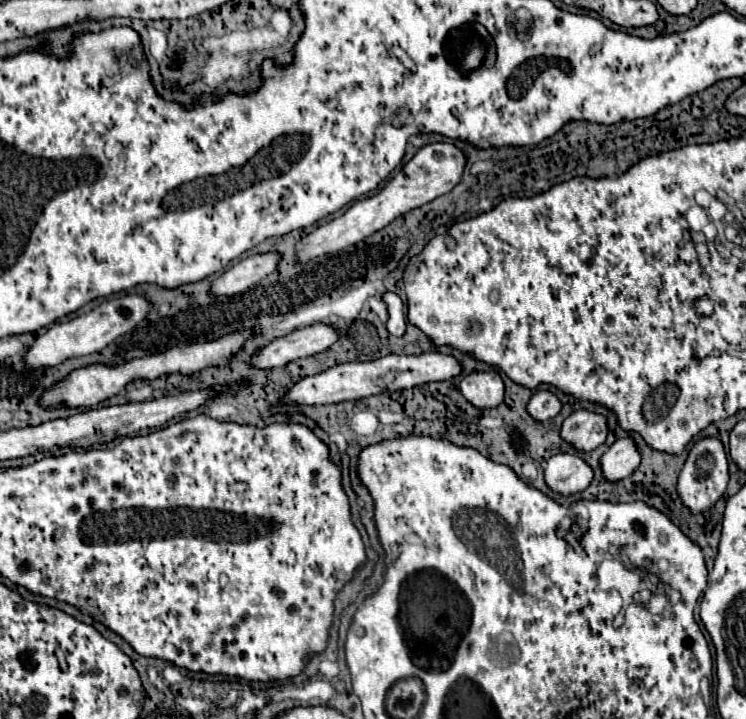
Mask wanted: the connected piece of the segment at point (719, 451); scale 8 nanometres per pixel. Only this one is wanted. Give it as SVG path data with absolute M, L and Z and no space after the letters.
M717 436L711 438L701 438L693 444L693 448L687 454L685 466L679 474L679 482L677 482L677 492L683 500L683 504L691 510L691 512L705 512L709 510L725 492L727 488L727 480L729 480L729 472L727 472L727 454L723 448L723 442Z

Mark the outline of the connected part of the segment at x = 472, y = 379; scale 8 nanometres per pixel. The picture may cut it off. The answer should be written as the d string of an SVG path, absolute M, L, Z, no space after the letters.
M497 370L473 372L463 378L461 392L477 408L495 408L503 402L505 384Z

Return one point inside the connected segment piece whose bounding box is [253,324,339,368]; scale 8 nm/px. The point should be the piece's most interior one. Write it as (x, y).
(314, 339)

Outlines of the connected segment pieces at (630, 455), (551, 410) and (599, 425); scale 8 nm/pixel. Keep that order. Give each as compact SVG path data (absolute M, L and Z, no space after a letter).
M631 436L619 438L601 458L603 474L611 482L627 478L639 466L639 462L641 462L641 452Z
M541 390L535 392L533 398L527 404L527 412L535 418L535 420L551 420L561 412L561 400L549 392L549 390Z
M577 410L565 418L561 436L579 452L595 450L607 438L607 418L597 412Z

